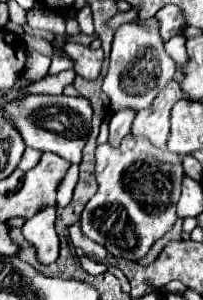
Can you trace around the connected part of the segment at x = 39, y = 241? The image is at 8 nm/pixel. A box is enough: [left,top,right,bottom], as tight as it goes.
[22,207,60,265]

